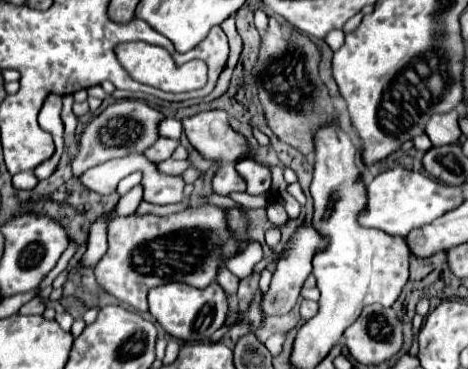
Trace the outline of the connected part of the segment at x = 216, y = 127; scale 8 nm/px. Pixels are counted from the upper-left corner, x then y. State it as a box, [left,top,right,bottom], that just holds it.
[183,111,253,195]

